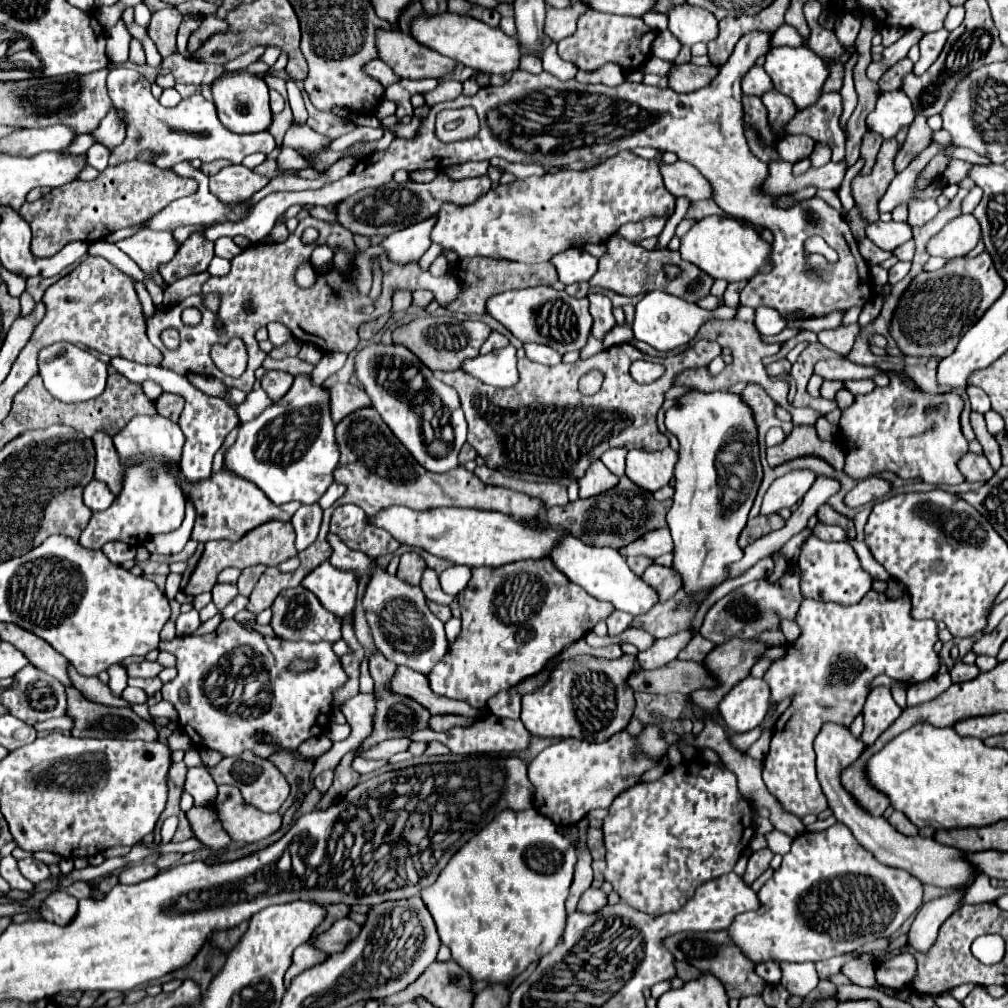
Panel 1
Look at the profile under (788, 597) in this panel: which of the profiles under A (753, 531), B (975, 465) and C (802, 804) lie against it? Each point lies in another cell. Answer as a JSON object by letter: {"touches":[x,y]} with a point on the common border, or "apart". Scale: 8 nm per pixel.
{"A":"apart","B":"apart","C":{"touches":[797,609]}}

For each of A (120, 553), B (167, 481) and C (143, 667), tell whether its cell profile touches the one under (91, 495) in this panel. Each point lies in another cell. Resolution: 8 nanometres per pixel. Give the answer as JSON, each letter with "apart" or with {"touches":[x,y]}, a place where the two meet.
{"A":"apart","B":{"touches":[107,507]},"C":"apart"}

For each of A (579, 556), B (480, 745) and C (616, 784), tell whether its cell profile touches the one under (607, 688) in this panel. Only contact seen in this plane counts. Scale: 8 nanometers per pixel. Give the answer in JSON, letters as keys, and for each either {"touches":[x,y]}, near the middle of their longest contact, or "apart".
{"A":"apart","B":{"touches":[524,726]},"C":{"touches":[590,740]}}

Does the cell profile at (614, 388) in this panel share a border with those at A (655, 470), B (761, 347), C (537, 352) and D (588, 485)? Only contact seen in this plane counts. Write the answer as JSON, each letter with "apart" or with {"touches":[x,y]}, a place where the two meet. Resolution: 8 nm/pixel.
{"A":{"touches":[648,451]},"B":{"touches":[706,339]},"C":{"touches":[542,363]},"D":{"touches":[586,469]}}

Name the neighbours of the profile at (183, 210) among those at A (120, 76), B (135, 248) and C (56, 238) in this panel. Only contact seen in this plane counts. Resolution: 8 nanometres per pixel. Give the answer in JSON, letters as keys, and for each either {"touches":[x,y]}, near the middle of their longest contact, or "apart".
{"A":{"touches":[179,163]},"B":{"touches":[157,230]},"C":{"touches":[181,197]}}

